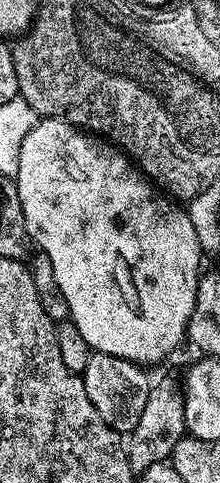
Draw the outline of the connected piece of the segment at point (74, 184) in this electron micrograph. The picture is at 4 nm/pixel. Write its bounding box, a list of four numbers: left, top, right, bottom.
[16,118,204,366]

